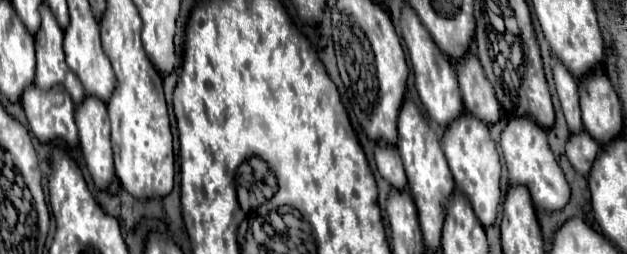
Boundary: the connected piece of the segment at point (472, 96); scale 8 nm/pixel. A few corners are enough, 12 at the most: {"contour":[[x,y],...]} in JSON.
{"contour":[[475,54],[457,76],[465,110],[495,124],[501,108]]}

